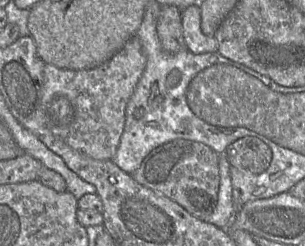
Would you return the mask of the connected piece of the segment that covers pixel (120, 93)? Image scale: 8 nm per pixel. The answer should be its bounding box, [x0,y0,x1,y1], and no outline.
[41,36,147,160]

